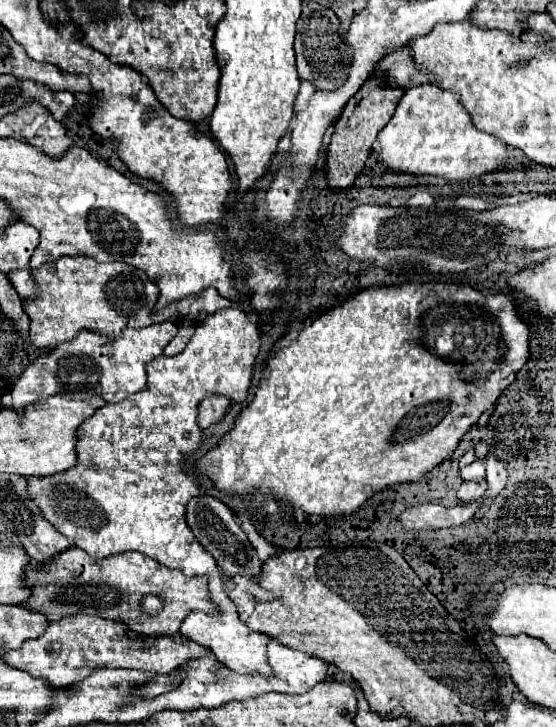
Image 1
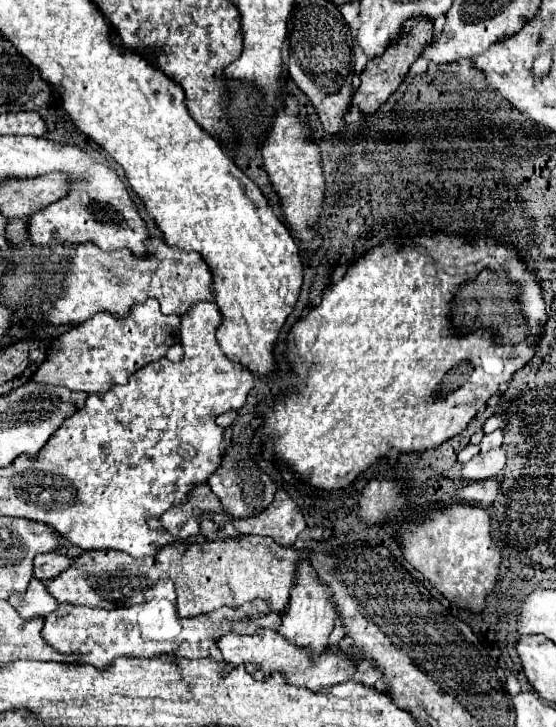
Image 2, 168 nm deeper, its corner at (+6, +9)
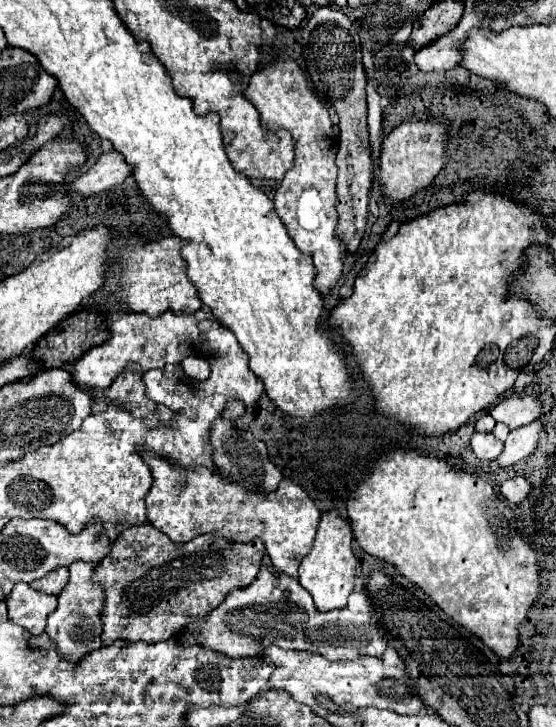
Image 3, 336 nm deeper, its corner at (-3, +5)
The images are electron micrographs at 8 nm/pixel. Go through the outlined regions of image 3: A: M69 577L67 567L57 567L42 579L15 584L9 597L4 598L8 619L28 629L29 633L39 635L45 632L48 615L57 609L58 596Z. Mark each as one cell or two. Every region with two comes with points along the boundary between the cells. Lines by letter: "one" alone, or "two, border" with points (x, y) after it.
A: two, border (28, 585), (36, 590), (57, 596)

